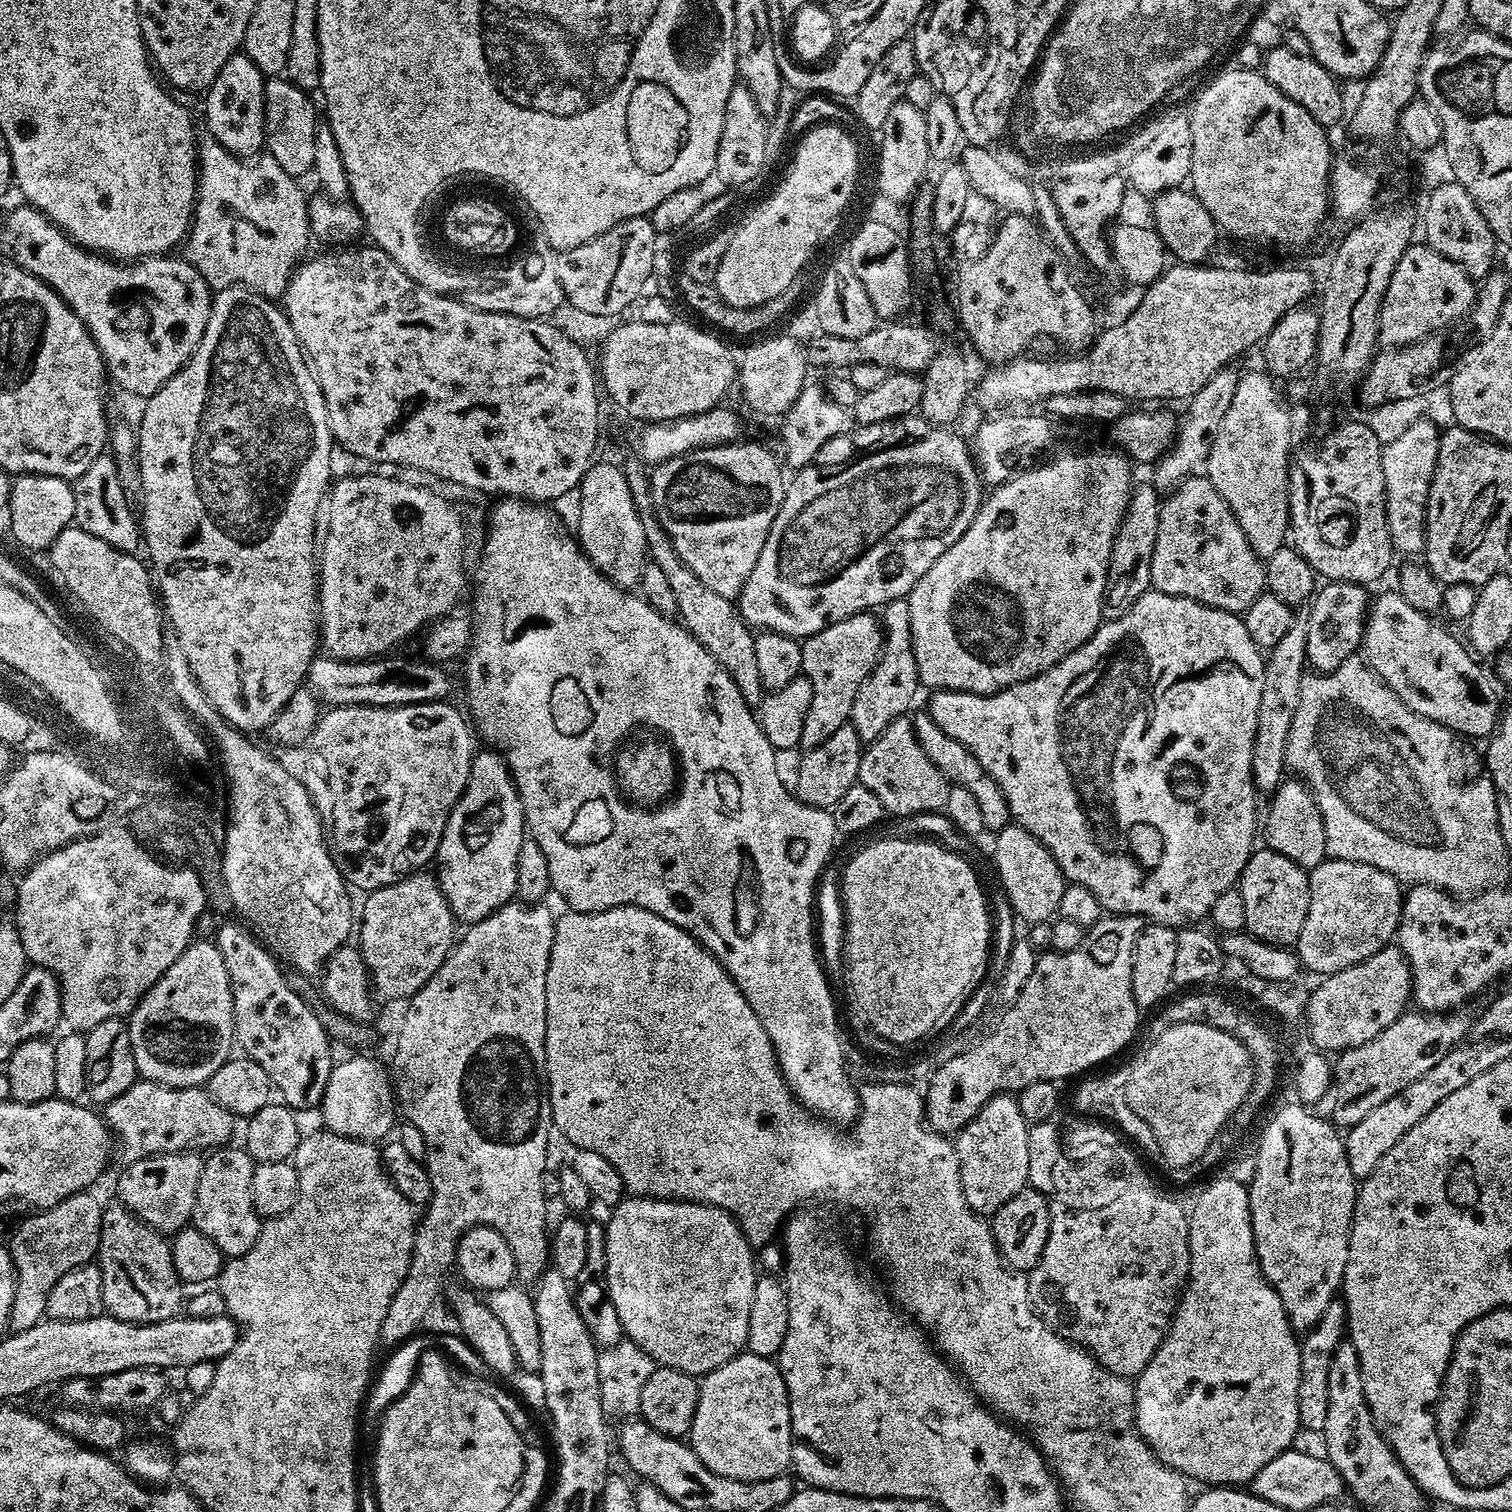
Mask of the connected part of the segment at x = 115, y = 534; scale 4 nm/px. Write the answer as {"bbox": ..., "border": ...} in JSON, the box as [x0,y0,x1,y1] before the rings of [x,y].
{"bbox":[74,454,142,554],"border":[[[105,454],[90,464],[86,474],[82,474],[80,480],[74,484],[74,502],[76,514],[75,527],[81,528],[86,534],[94,534],[102,542],[106,542],[111,548],[117,548],[119,552],[129,554],[139,553],[142,548],[142,524],[132,513],[130,497],[124,491],[124,485],[120,479],[120,465],[111,455]]]}

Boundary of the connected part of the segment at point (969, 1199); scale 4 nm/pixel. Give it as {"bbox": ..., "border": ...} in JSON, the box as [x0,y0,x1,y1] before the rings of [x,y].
{"bbox":[955,1095,1032,1217],"border":[[[1015,1095],[995,1096],[955,1137],[966,1202],[985,1217],[991,1217],[1010,1198],[1029,1187],[1032,1128]]]}

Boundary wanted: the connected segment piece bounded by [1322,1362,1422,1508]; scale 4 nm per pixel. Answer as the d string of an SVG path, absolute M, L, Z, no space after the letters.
M1337 1362L1332 1366L1332 1389L1330 1390L1330 1411L1326 1421L1326 1430L1322 1434L1326 1459L1338 1470L1343 1477L1347 1491L1352 1492L1360 1500L1392 1500L1396 1499L1402 1507L1408 1508L1411 1504L1416 1504L1422 1500L1421 1493L1407 1492L1408 1487L1413 1487L1414 1481L1404 1468L1404 1464L1397 1458L1394 1449L1388 1445L1380 1428L1374 1422L1374 1414L1366 1402L1366 1390L1364 1389L1364 1379L1360 1373L1360 1365L1356 1362L1343 1364Z

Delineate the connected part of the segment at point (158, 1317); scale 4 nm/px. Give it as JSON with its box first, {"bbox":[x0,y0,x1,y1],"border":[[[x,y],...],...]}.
{"bbox":[98,1202,186,1324],"border":[[[116,1202],[104,1213],[98,1267],[104,1283],[107,1315],[123,1324],[161,1324],[177,1319],[186,1304],[185,1285],[175,1266],[173,1245],[163,1232],[156,1231],[123,1203]]]}

